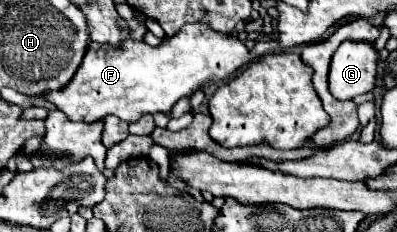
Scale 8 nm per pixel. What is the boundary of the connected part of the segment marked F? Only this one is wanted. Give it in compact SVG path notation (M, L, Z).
M189 25L179 31L175 37L167 37L161 45L149 47L143 41L125 41L121 47L91 43L87 55L77 69L77 75L61 87L61 91L47 91L41 95L43 99L51 101L59 111L63 111L73 121L99 121L107 115L117 115L125 121L137 121L147 113L167 113L171 111L173 103L185 95L191 95L209 79L227 79L231 73L241 69L249 63L249 49L231 35L219 35L209 31L207 25Z

